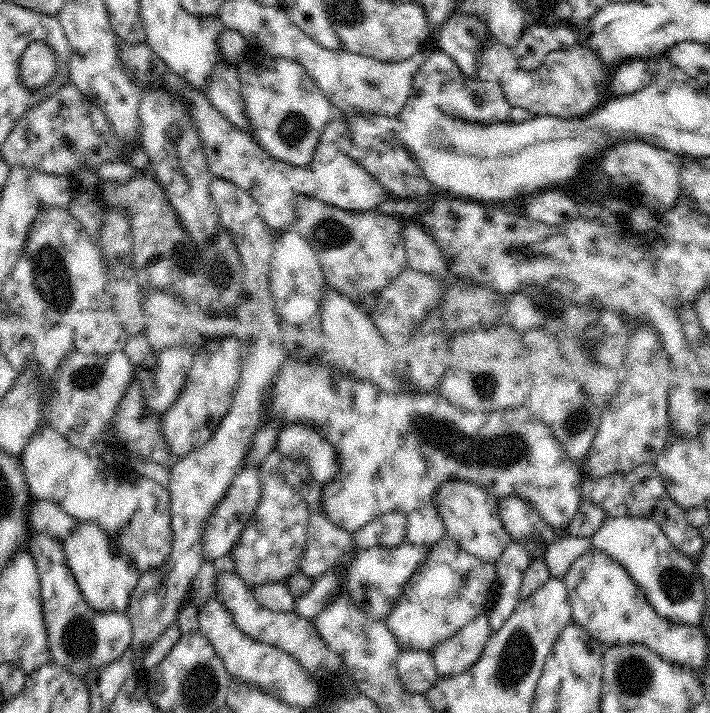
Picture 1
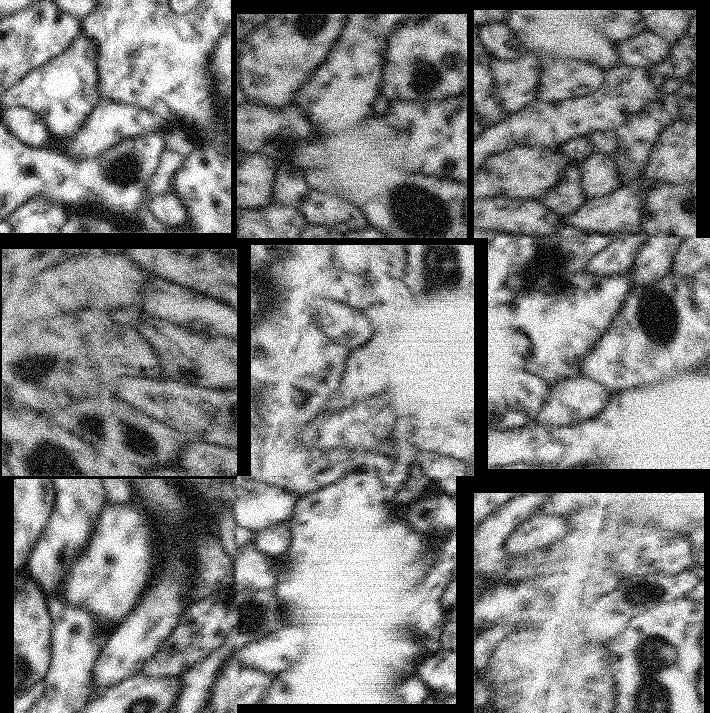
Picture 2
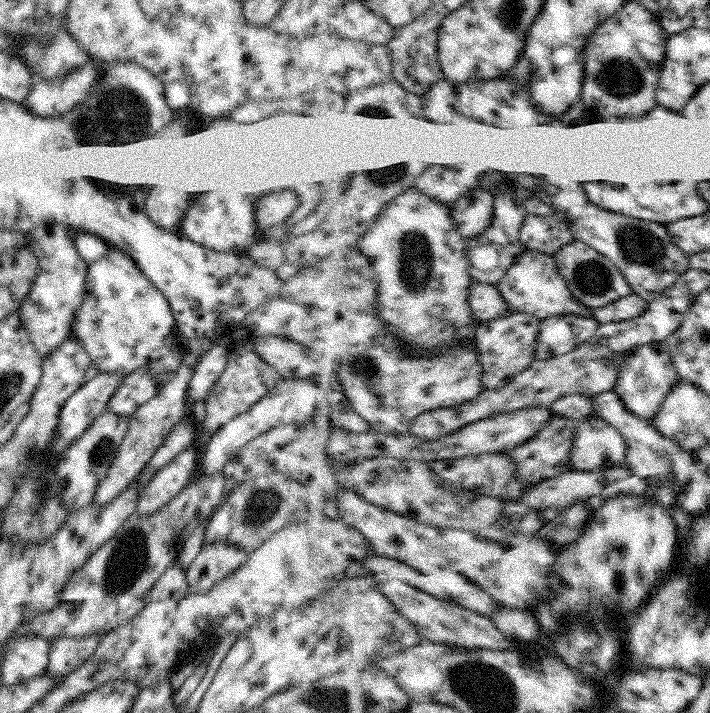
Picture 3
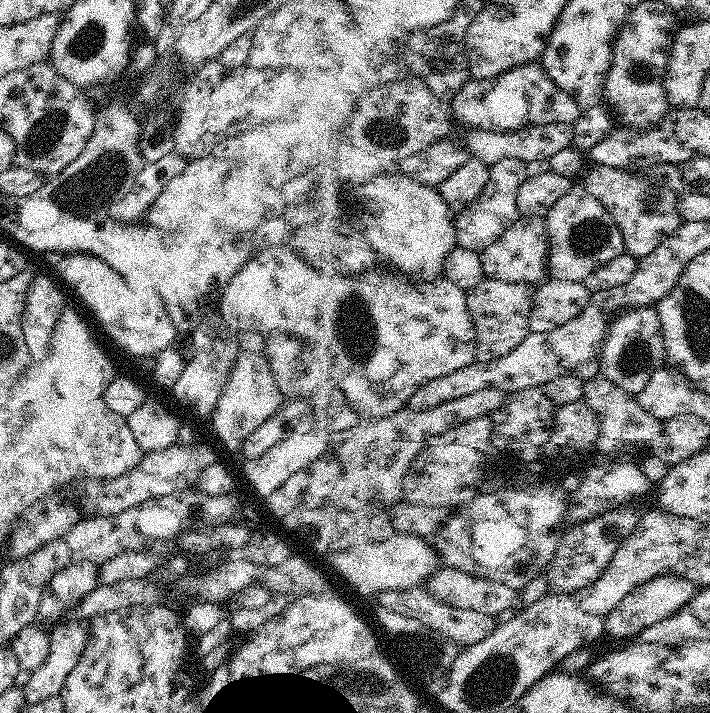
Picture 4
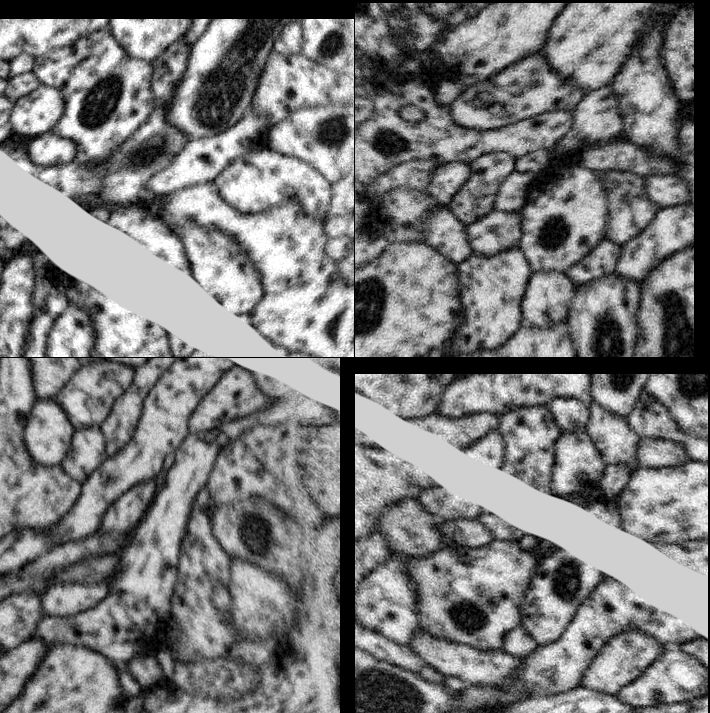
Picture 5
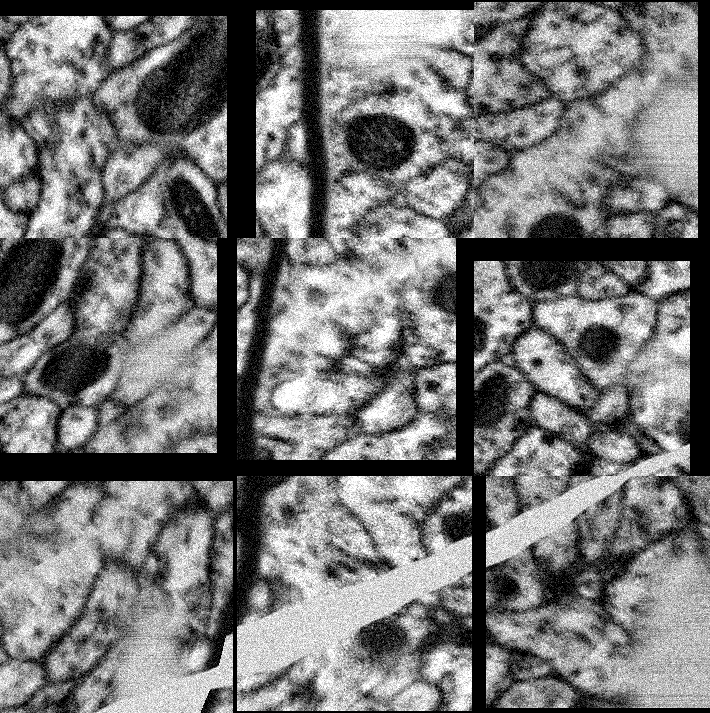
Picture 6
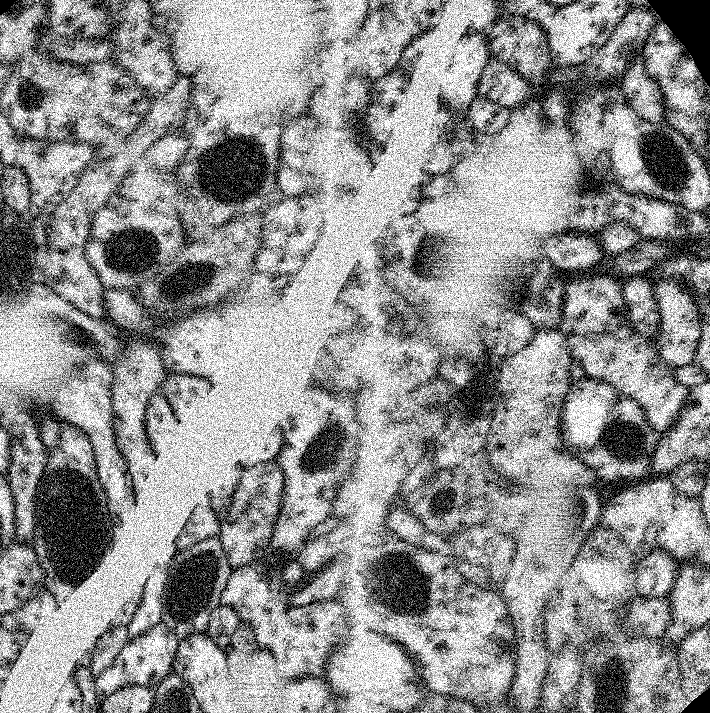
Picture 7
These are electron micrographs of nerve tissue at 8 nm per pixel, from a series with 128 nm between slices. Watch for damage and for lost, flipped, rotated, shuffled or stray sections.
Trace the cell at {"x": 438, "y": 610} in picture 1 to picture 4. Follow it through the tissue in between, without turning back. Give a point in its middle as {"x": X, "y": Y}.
{"x": 524, "y": 253}

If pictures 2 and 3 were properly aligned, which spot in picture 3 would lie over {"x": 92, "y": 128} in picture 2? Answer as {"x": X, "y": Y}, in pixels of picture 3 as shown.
{"x": 79, "y": 85}

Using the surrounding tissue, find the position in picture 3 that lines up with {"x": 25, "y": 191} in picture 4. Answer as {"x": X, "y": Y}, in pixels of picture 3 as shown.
{"x": 36, "y": 119}

